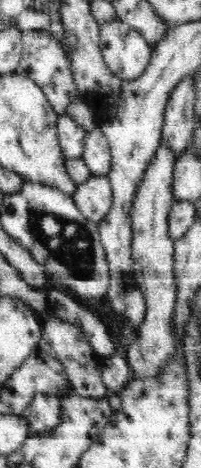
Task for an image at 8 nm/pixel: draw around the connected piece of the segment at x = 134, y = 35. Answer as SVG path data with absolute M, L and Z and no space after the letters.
M114 18L101 26L99 34L101 52L110 70L122 81L140 77L151 58L151 47L140 32Z

